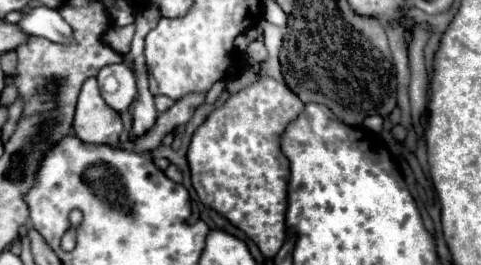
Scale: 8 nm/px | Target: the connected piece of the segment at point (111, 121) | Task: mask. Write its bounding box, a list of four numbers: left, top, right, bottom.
[74,79,122,145]

